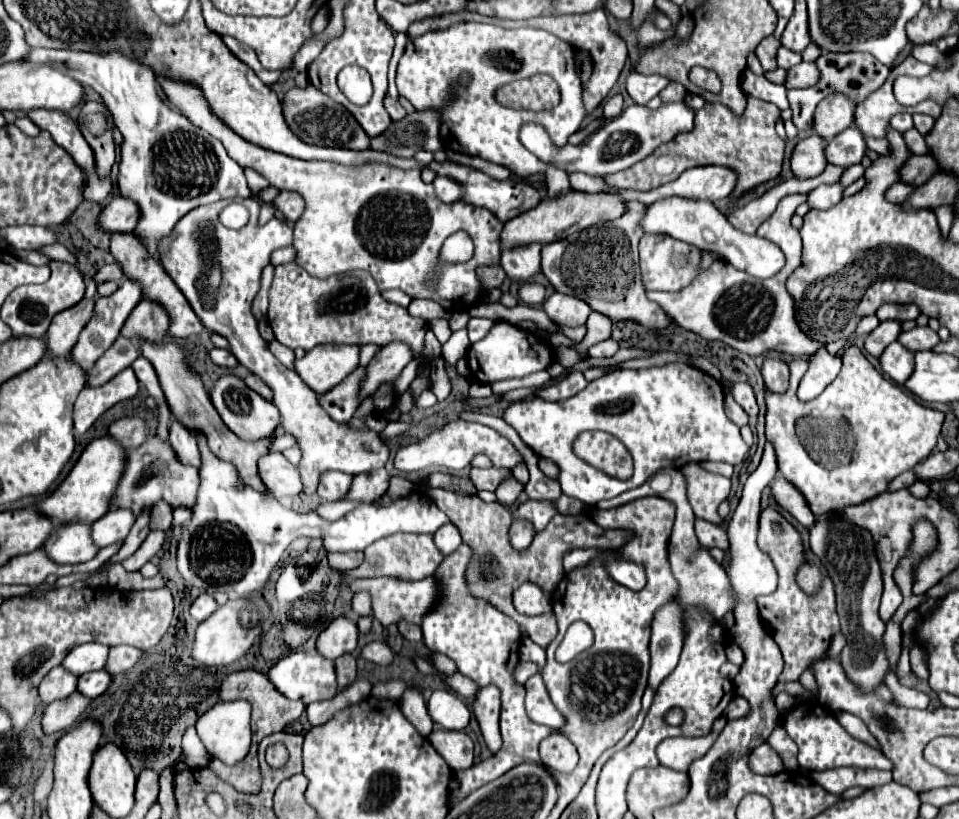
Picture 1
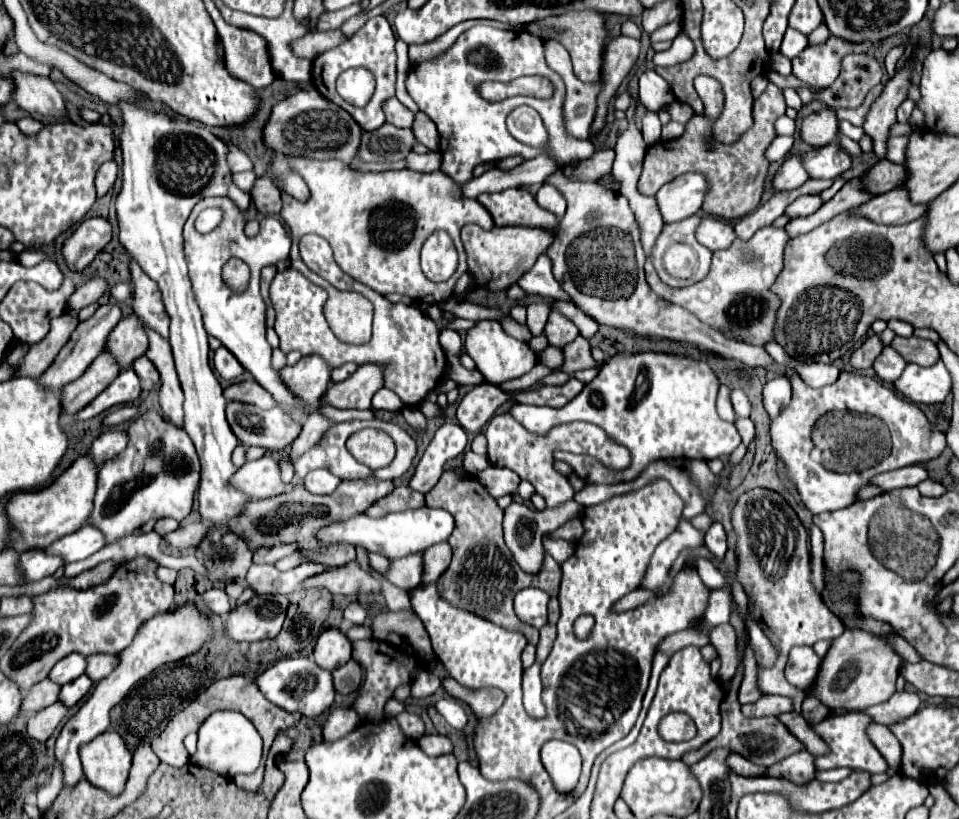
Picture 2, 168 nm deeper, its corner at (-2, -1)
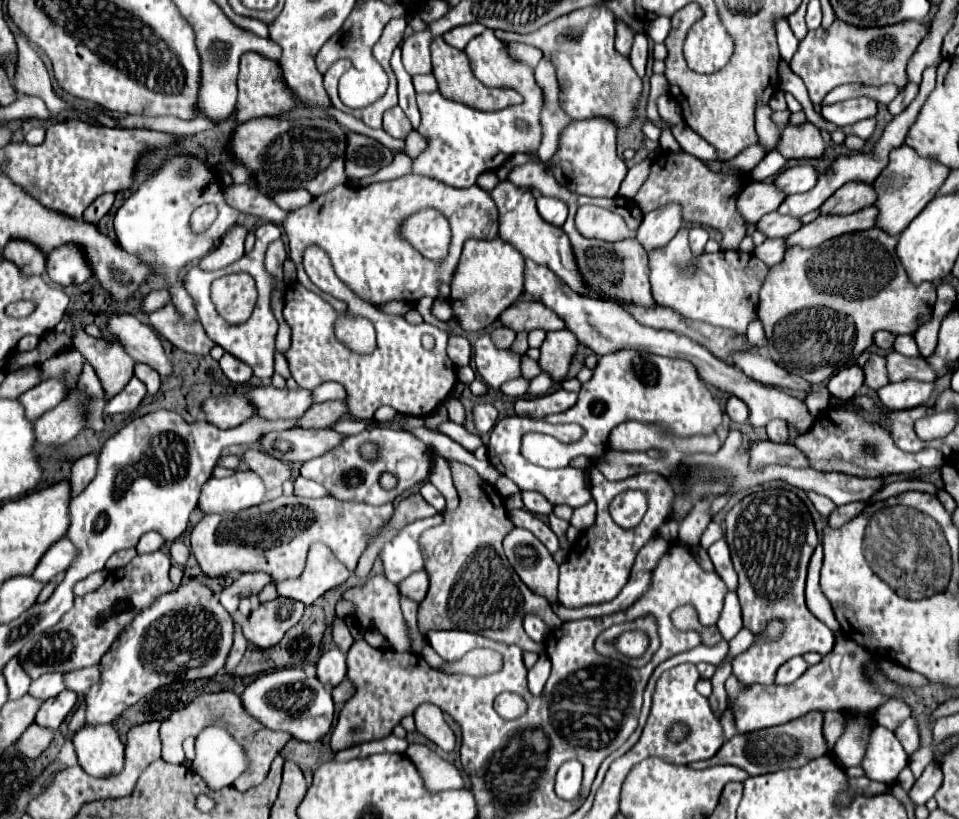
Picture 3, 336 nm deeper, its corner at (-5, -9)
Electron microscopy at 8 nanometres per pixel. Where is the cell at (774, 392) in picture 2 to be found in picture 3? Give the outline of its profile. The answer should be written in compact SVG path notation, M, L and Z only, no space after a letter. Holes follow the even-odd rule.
M771 420L767 424L767 436L771 442L785 442L787 440L787 424L783 420Z

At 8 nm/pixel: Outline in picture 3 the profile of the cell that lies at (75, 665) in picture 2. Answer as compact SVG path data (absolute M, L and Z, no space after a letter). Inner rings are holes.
M55 672L55 674L43 674L39 676L31 688L29 688L29 694L31 696L37 696L41 700L47 700L47 698L53 698L57 696L59 692L63 692L63 674L61 672Z

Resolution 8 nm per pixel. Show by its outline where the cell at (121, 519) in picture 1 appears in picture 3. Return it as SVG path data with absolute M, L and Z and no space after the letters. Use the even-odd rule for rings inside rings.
M61 538L39 560L33 576L41 582L49 582L59 572L67 572L67 568L71 566L71 560L75 560L75 546L71 544L71 540Z

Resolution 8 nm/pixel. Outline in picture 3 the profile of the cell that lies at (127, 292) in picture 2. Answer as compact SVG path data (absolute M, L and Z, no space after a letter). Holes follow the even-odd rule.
M155 290L149 292L143 300L141 300L141 312L151 314L153 310L159 310L163 304L169 302L169 292L167 290Z

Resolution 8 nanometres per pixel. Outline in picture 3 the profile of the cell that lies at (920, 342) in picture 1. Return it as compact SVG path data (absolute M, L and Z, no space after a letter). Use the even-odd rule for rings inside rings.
M895 350L887 354L887 372L891 382L915 378L923 382L937 380L937 372L929 366L929 362L923 356L903 356Z

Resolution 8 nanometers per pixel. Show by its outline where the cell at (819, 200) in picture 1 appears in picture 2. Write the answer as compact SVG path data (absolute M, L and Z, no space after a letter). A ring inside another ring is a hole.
M802 196L802 198L796 198L788 208L786 208L786 216L788 218L804 218L804 216L810 216L814 214L818 208L822 206L822 200L818 196Z

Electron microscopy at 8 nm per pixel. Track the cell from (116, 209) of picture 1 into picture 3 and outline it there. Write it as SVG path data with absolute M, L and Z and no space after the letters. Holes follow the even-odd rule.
M63 244L49 252L47 256L49 278L61 286L83 284L93 276L91 264L83 252L81 244Z

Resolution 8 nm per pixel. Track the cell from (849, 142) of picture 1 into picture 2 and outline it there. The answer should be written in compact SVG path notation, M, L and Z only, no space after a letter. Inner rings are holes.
M836 142L808 150L802 156L802 166L810 178L836 178L850 166L850 156Z

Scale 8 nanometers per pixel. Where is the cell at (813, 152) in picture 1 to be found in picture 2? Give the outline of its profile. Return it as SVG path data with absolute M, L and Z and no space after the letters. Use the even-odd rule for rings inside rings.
M792 156L788 158L780 170L774 174L772 178L772 188L776 192L782 192L782 190L794 190L798 188L800 184L804 184L808 180L808 174L804 172L802 164L800 164L800 156Z

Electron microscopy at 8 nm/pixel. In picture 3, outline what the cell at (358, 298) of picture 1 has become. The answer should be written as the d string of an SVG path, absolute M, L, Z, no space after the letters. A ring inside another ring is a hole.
M309 246L305 250L303 266L311 282L319 286L323 292L339 300L352 298L352 303L350 302L347 308L349 314L367 316L369 320L375 322L377 350L369 356L357 356L351 350L347 350L343 344L339 344L339 340L333 334L333 322L337 319L336 310L331 308L329 302L303 288L303 284L295 282L285 292L285 308L283 308L285 322L291 326L293 332L291 346L285 352L285 358L289 362L289 370L295 382L301 388L309 388L309 390L313 390L313 386L321 382L329 382L329 380L341 382L347 390L349 414L365 420L371 420L373 412L383 404L393 406L399 414L405 416L431 414L437 408L437 404L441 404L449 396L449 392L457 382L455 364L451 364L451 360L445 354L449 334L425 322L413 326L403 316L385 314L371 302L365 302L355 294L351 294L351 290L341 280L337 280L329 256L323 254L319 246ZM425 334L431 334L435 338L433 350L423 348L421 338Z

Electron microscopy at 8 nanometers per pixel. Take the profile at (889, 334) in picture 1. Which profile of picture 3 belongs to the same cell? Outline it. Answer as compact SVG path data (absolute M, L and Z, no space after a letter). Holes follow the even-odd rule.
M851 366L851 368L837 372L827 384L831 396L839 396L841 400L853 398L861 386L863 386L863 368L861 366Z

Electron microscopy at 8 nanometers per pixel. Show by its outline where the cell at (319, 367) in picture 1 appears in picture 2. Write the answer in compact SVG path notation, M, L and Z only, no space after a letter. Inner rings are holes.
M306 356L296 366L282 368L278 376L296 398L306 404L316 404L330 386L330 372L332 370L324 360L318 356Z

